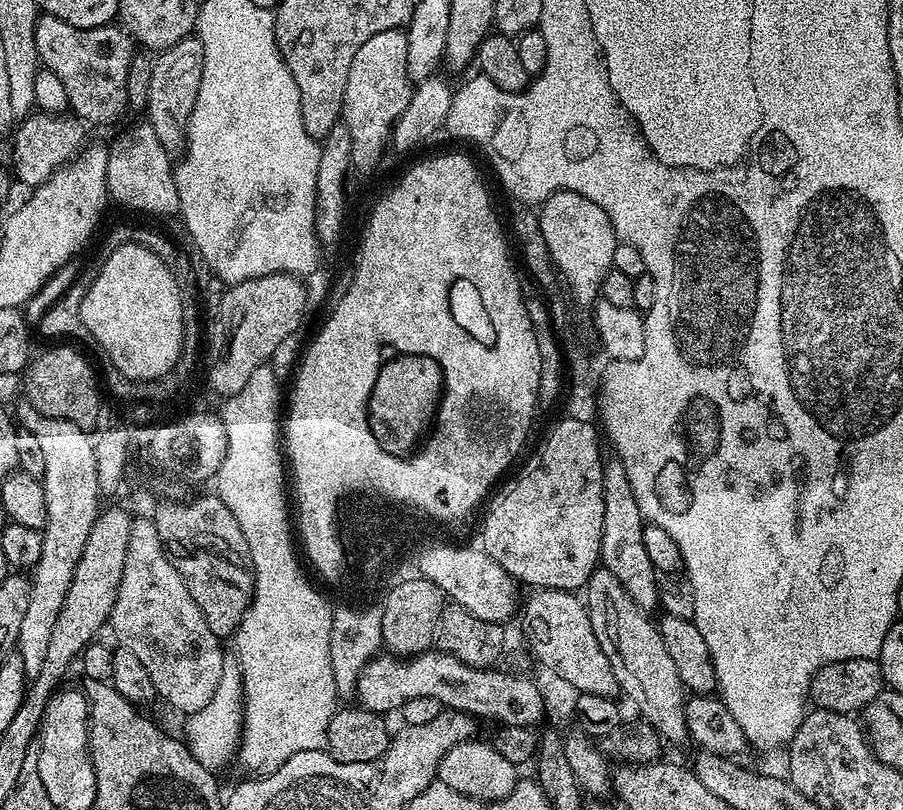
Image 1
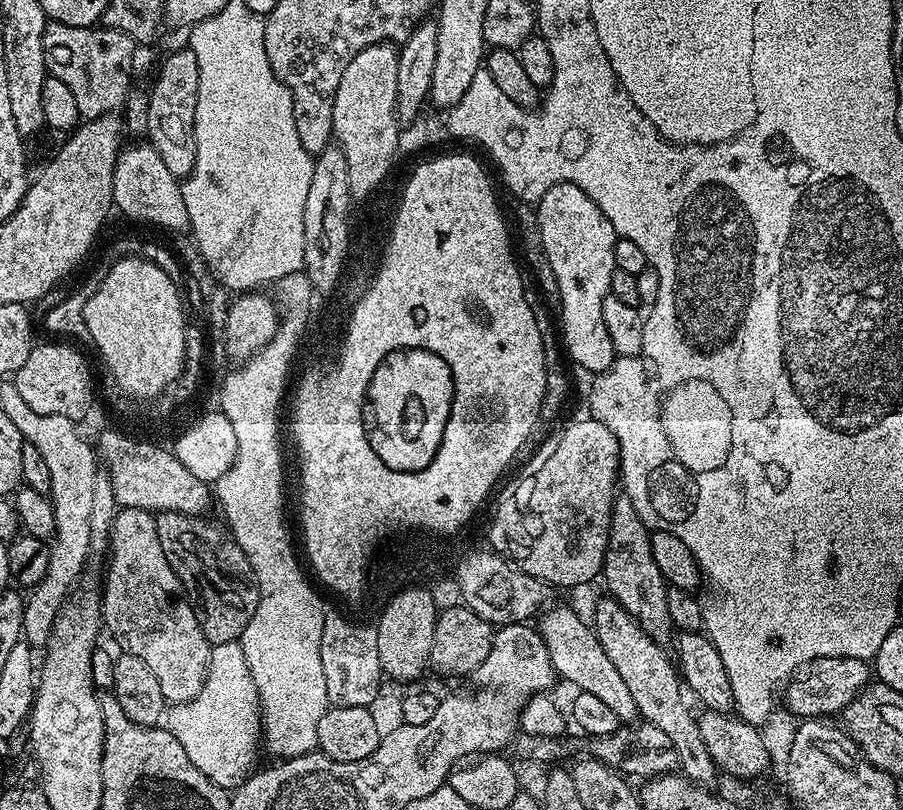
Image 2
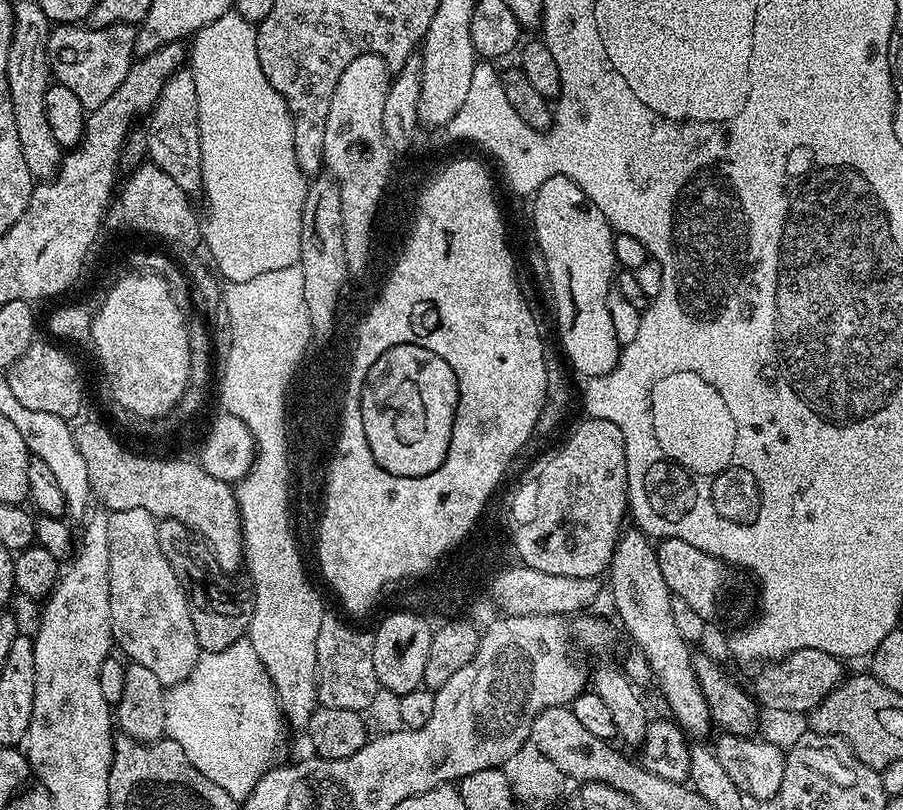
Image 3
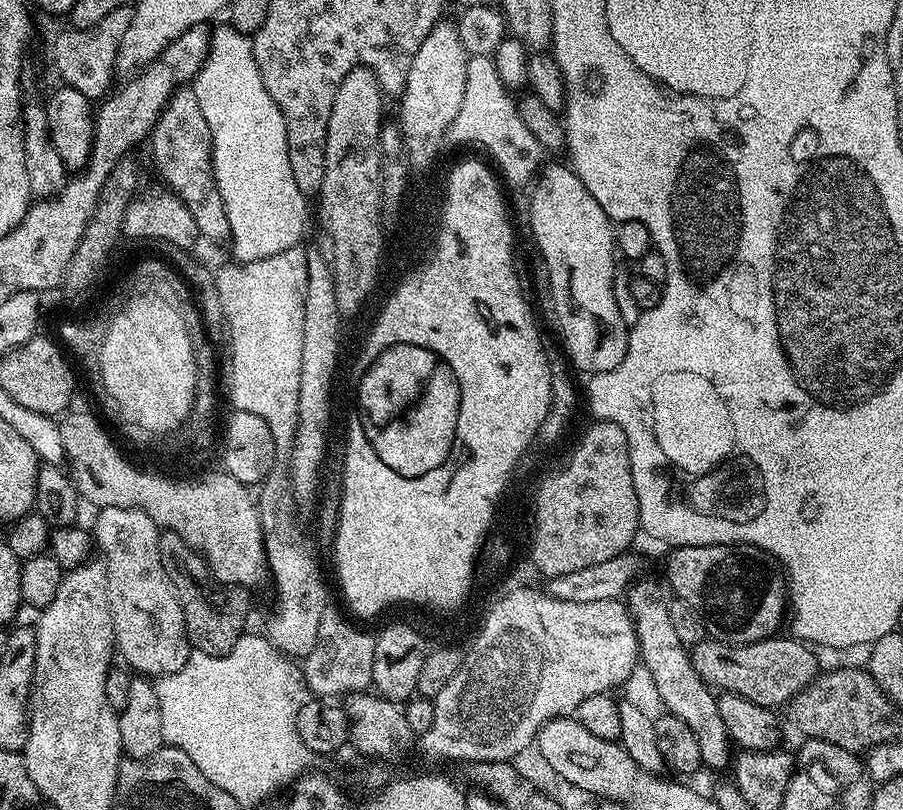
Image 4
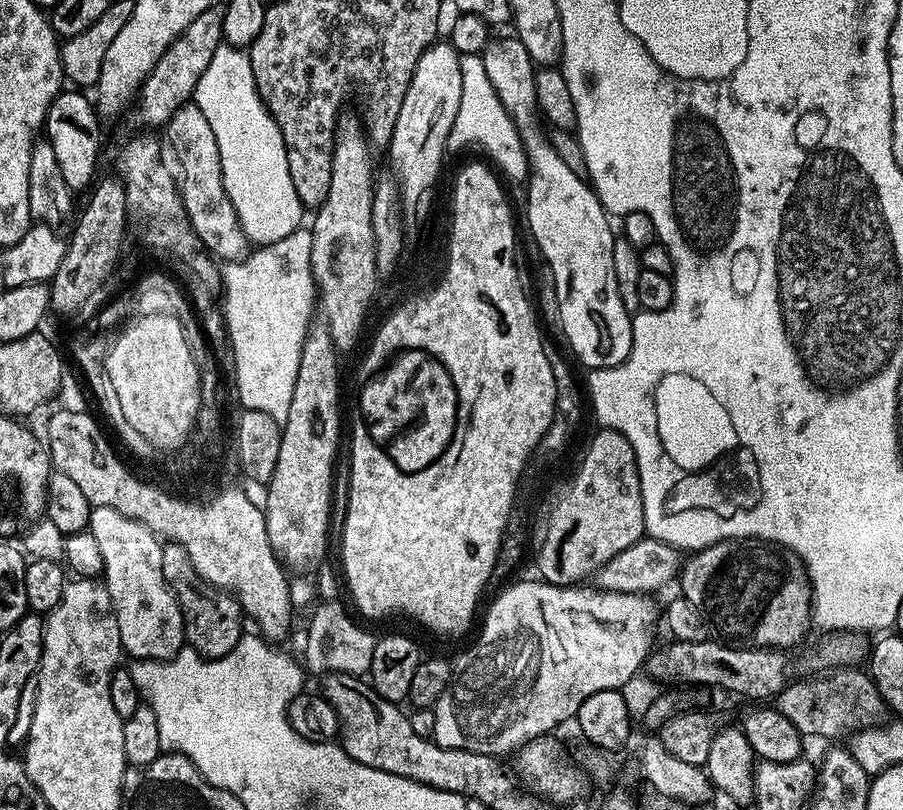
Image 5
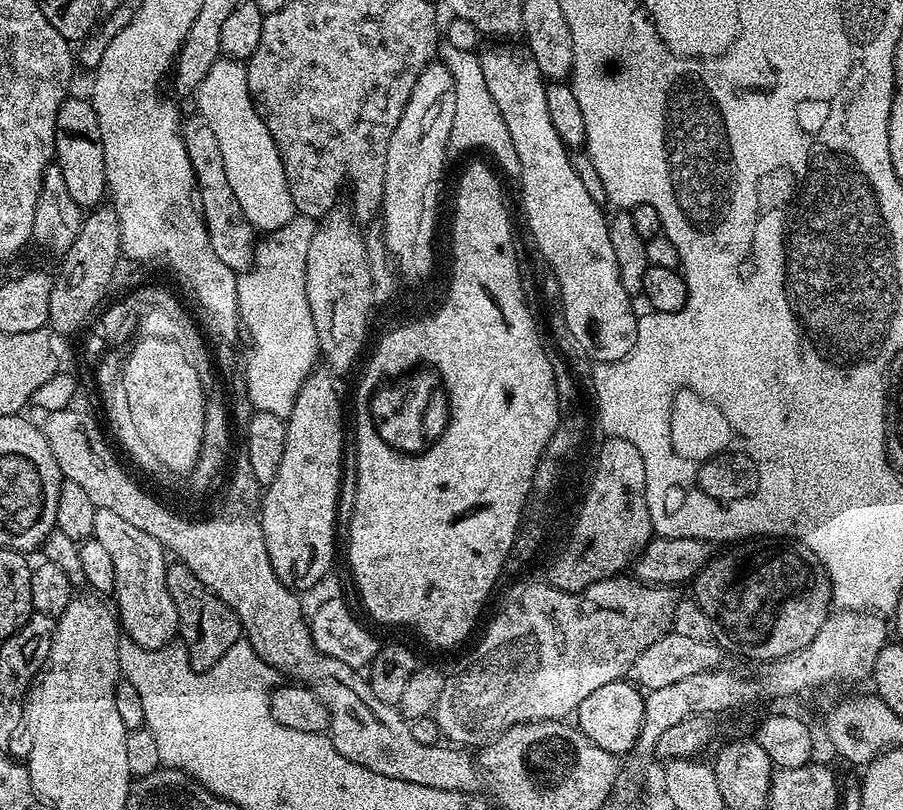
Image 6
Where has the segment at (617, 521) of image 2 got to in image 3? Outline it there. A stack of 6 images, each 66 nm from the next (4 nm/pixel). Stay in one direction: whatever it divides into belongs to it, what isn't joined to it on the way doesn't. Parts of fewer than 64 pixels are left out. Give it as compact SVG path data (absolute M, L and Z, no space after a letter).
M635 526L621 532L614 546L612 561L606 569L607 576L608 584L612 587L612 604L616 607L625 630L636 643L633 644L635 651L646 658L654 680L656 676L660 692L672 711L671 719L679 724L689 737L711 737L714 725L710 710L706 706L706 694L702 694L702 686L698 686L698 674L693 664L693 645L686 638L682 638L682 633L674 623L670 607L673 595L666 586L666 578L662 578L662 569L659 568L656 557L656 544Z

